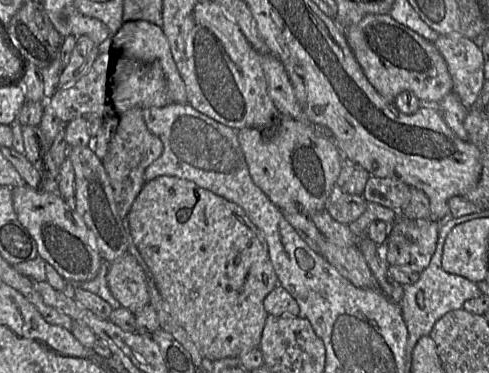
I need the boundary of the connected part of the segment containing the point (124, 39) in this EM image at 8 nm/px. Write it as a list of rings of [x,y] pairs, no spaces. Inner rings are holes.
[[[125,21],[112,36],[115,51],[129,57],[159,63],[173,102],[187,104],[184,81],[173,59],[169,41],[160,25]]]

